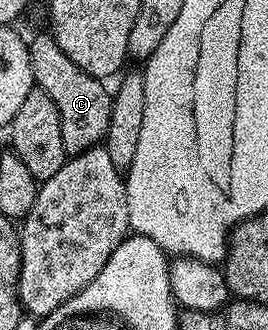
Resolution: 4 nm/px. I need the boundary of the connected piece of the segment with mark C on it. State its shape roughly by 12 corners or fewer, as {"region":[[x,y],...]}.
{"region":[[52,34],[28,40],[33,82],[55,101],[66,156],[98,146],[110,88]]}

